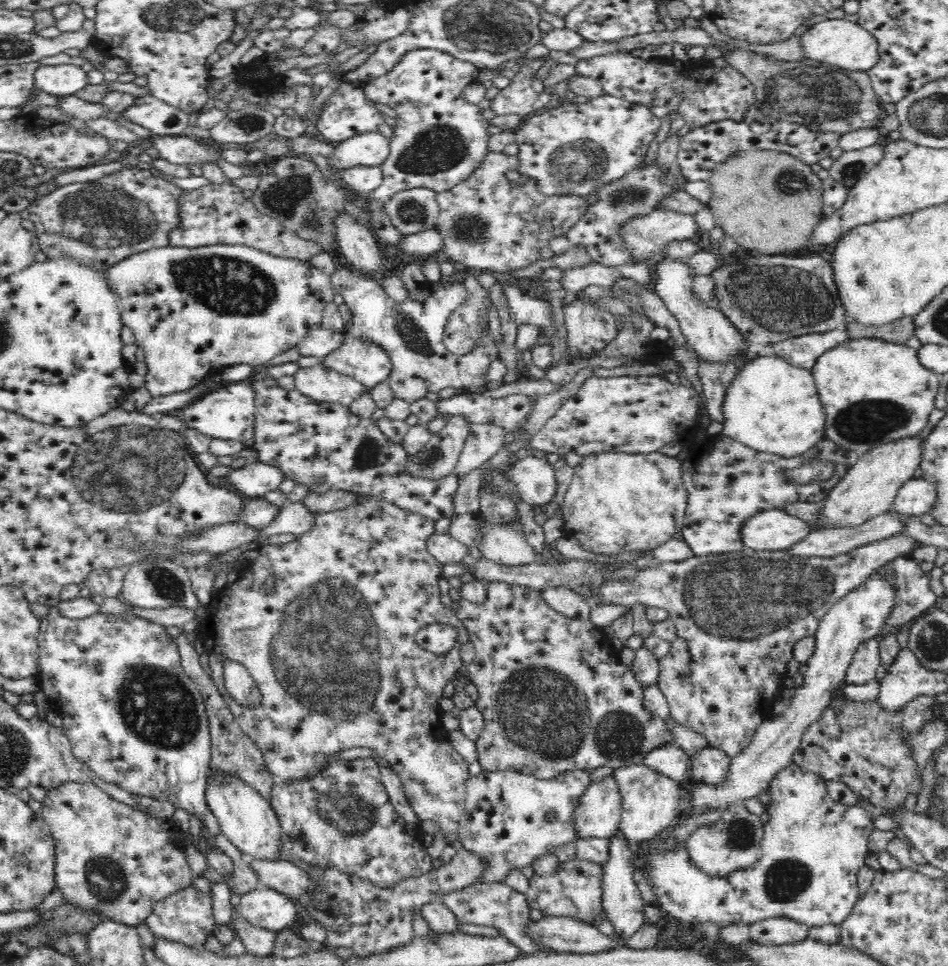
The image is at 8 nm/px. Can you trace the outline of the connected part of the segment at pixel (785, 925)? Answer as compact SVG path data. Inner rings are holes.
M776 916L753 922L750 929L750 941L753 944L780 945L794 944L808 937L809 929L806 925L785 916Z

